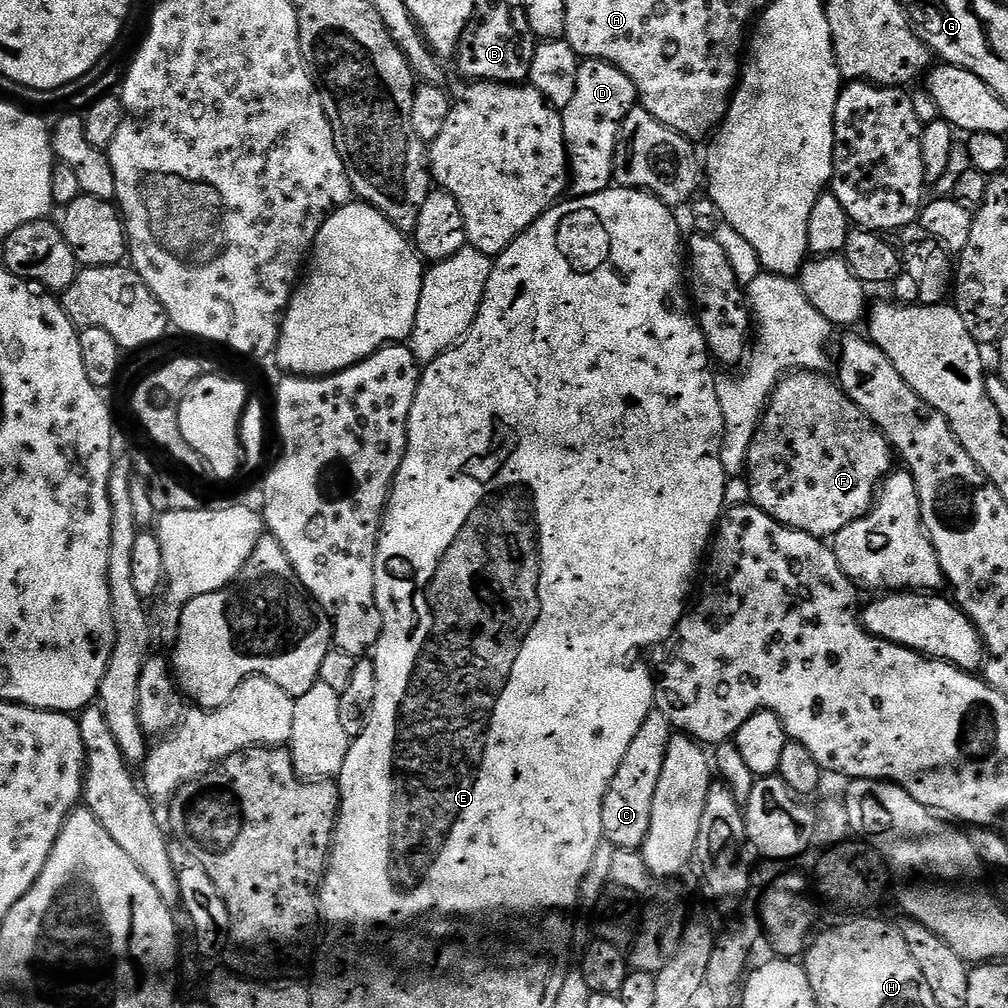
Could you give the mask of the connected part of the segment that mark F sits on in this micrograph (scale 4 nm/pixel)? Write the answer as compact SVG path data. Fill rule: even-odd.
M803 370L788 373L772 391L772 396L768 399L768 407L765 408L764 415L760 418L760 427L756 429L746 457L746 481L748 480L748 492L752 495L749 496L751 503L761 508L766 514L770 514L770 518L774 518L778 523L821 538L831 538L851 520L865 516L874 503L874 497L877 495L880 485L883 484L884 477L894 468L894 464L892 464L894 453L887 438L876 429L874 422L870 422L868 415L845 394L839 383L835 379L827 380L826 377L827 375L818 372Z

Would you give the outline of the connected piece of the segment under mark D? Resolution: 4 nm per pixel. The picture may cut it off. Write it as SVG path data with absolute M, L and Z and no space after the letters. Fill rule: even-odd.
M584 60L579 67L574 98L562 109L564 145L568 151L568 174L573 197L598 194L613 183L612 167L620 123L638 104L634 82L630 82L622 70L605 60Z

